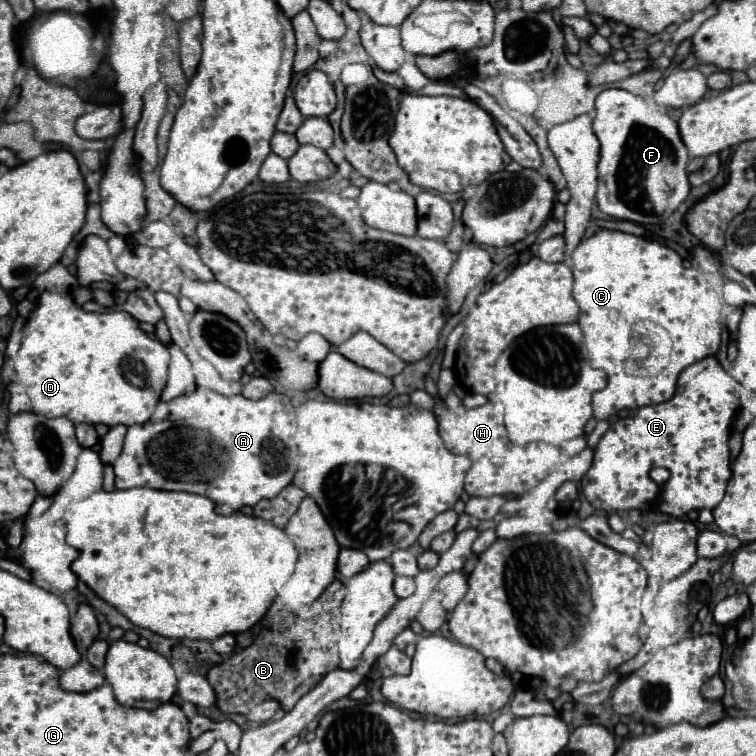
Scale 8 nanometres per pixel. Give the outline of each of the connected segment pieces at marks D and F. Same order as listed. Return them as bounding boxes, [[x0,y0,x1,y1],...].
[[16,303,170,425],[594,89,690,225]]

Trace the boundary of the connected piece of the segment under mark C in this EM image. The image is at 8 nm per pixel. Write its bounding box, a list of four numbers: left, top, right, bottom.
[570,229,725,419]

